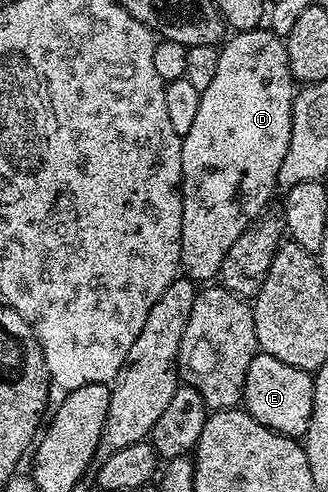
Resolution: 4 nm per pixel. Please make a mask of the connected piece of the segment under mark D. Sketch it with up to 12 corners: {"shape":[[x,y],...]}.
{"shape":[[267,27],[222,42],[181,147],[179,264],[218,278],[277,193],[291,76]]}

